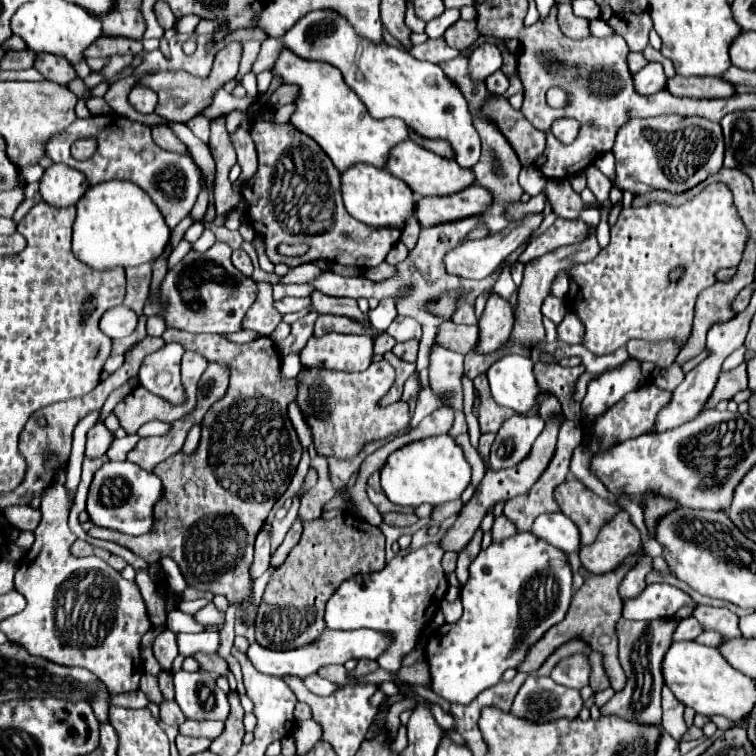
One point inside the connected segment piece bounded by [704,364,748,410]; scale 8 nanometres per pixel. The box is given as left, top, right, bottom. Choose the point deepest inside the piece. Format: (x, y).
(729, 383)

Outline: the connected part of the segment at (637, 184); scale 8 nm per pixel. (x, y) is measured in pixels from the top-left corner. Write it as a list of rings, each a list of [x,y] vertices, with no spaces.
[[[636,118],[618,130],[612,152],[616,156],[614,186],[618,190],[632,192],[634,196],[644,196],[652,190],[682,194],[722,168],[724,136],[718,122],[704,118]]]

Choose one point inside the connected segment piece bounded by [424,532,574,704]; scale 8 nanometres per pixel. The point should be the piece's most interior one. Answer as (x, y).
(518, 588)

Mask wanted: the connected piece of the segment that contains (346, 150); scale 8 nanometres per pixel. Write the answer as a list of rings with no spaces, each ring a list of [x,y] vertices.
[[[282,48],[270,72],[272,76],[280,76],[282,84],[298,86],[296,110],[290,116],[290,124],[316,140],[316,144],[328,154],[340,172],[358,162],[382,168],[390,148],[408,138],[408,126],[404,120],[372,120],[360,98],[354,96],[344,84],[340,70],[326,62],[310,62],[296,56],[294,52],[288,52],[288,48]]]

